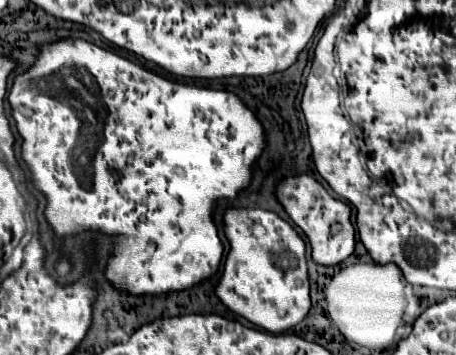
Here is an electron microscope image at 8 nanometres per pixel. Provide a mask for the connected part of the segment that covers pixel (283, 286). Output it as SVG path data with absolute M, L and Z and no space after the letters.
M227 207L223 211L223 231L225 237L229 239L229 255L225 259L221 279L215 285L215 295L219 297L219 301L229 311L245 317L249 323L269 333L283 333L301 323L311 309L311 299L309 299L305 243L299 237L299 233L279 215L265 209L249 209L249 207Z

